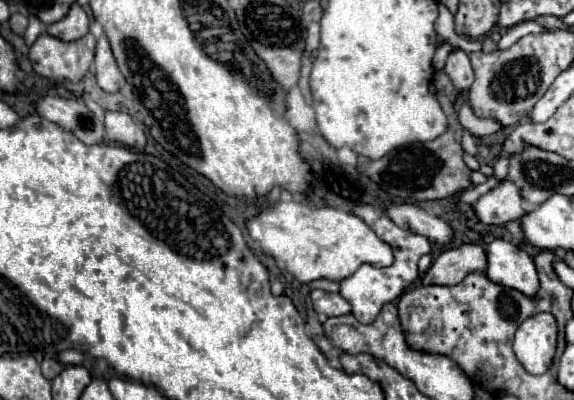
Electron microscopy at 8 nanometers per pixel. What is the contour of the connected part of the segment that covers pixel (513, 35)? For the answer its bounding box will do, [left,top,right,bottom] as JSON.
[498,20,548,50]

